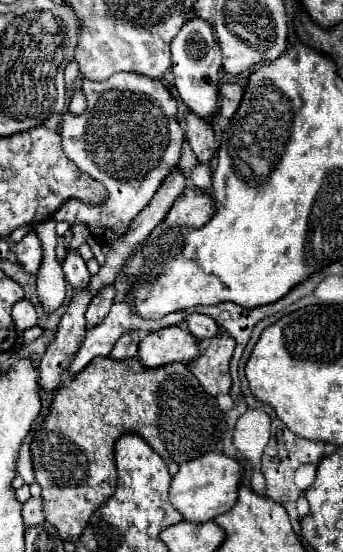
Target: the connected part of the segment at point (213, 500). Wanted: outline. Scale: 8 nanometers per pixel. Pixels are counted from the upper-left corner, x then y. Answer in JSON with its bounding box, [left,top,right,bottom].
[169,452,241,522]

